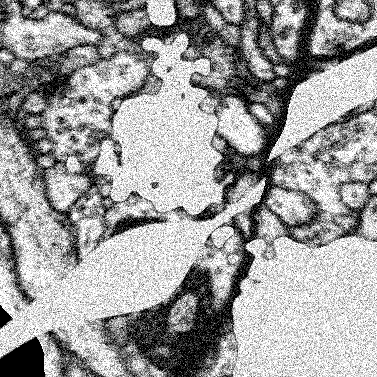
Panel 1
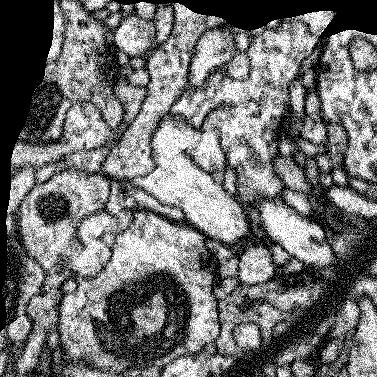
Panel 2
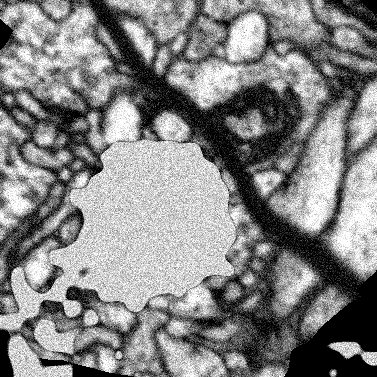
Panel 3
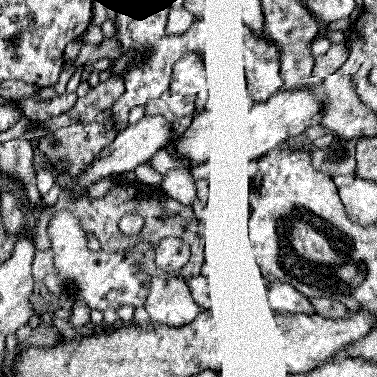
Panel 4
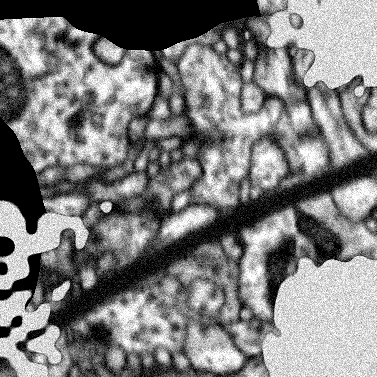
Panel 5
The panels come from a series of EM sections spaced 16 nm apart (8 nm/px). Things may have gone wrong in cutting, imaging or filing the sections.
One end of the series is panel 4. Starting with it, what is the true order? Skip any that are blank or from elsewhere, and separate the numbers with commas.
4, 5, 1, 2, 3

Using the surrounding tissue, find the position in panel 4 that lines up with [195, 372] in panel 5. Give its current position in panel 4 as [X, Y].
[153, 326]

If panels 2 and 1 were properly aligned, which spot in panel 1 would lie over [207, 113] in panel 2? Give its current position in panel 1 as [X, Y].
[306, 224]

